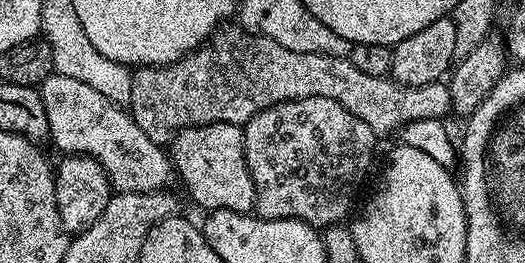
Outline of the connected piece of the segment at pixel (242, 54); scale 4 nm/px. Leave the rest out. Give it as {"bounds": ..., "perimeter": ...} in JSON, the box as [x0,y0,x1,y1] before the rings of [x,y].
{"bounds":[129,26,451,145],"perimeter":[[[242,26],[231,27],[216,28],[215,33],[202,46],[188,56],[182,56],[176,64],[139,66],[134,69],[129,111],[137,126],[141,126],[141,130],[145,130],[145,134],[149,134],[155,144],[170,145],[173,134],[181,128],[201,128],[205,124],[219,122],[246,126],[261,110],[310,96],[333,98],[341,102],[341,106],[345,106],[349,114],[361,118],[361,122],[365,122],[365,126],[372,128],[376,134],[398,133],[414,120],[438,120],[451,112],[451,91],[446,83],[406,88],[387,76],[364,74],[362,70],[357,70],[357,66],[353,66],[348,57],[301,54],[297,50],[285,50],[285,46],[281,46],[281,42],[273,42],[273,38],[254,36]]]}

